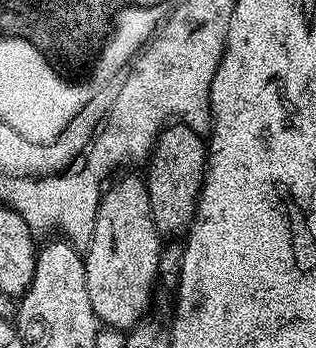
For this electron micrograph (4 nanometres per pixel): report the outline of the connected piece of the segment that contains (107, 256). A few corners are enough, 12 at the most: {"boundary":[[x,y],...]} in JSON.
{"boundary":[[146,179],[99,198],[85,274],[95,319],[153,303],[161,237]]}

